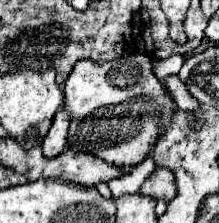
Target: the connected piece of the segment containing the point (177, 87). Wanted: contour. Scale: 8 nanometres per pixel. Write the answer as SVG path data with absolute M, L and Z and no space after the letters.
M171 75L171 77L167 77L165 79L165 85L167 85L167 91L169 91L169 95L173 97L173 101L177 103L177 107L181 109L181 111L197 111L197 107L199 107L199 103L191 97L191 93L187 91L187 87L179 81L179 77L177 75Z

